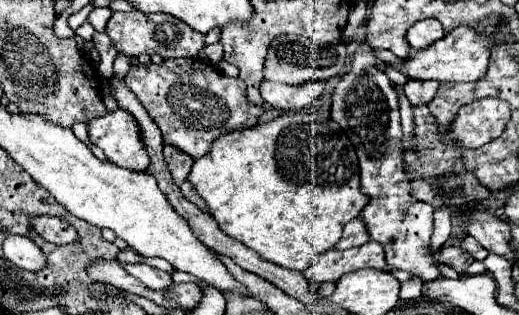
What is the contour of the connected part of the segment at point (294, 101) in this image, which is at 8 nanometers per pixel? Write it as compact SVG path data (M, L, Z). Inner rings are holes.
M262 81L260 93L268 107L282 111L304 111L324 89L322 81L310 81L302 85L282 85L272 81Z

